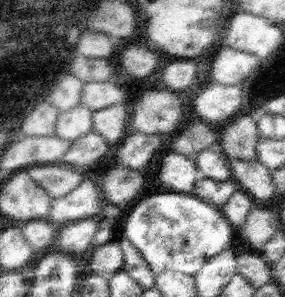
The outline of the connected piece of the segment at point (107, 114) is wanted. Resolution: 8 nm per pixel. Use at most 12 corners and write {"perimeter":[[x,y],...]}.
{"perimeter":[[131,105],[92,113],[92,127],[109,144],[130,133]]}

